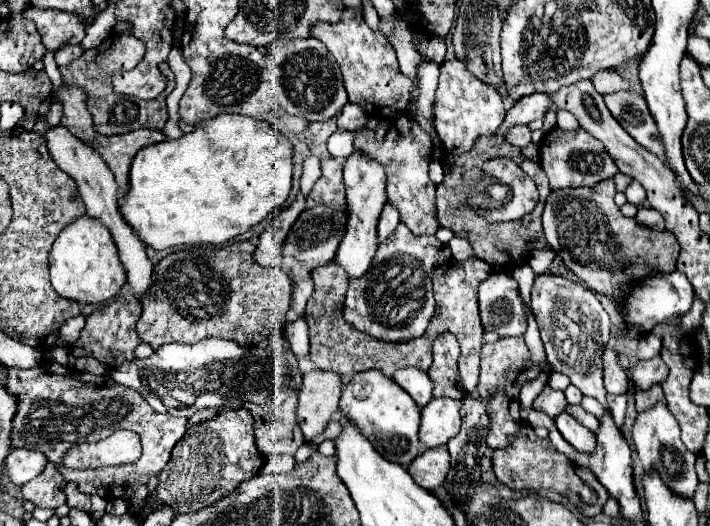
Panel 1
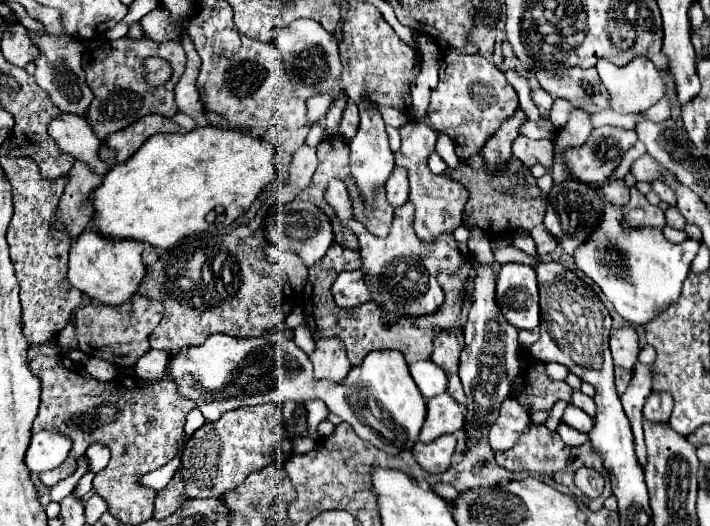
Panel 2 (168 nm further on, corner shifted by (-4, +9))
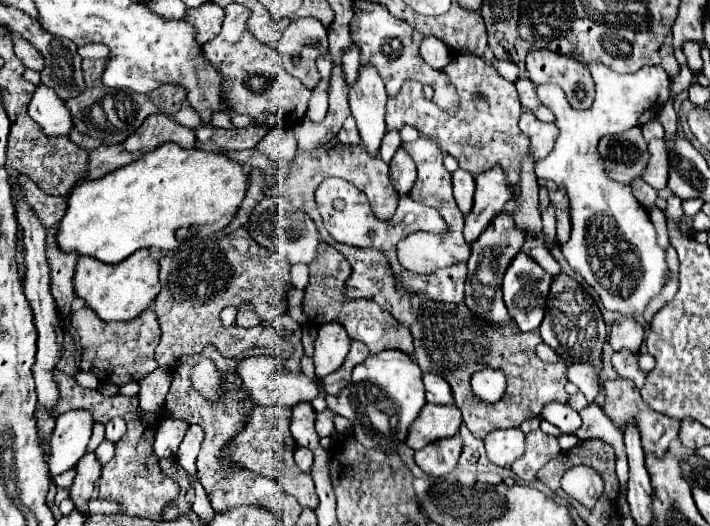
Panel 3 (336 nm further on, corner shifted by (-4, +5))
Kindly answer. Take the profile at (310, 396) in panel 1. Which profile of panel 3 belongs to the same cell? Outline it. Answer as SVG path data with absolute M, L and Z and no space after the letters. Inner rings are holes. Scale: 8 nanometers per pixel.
M323 323L317 327L315 339L315 373L319 379L337 371L349 353L349 335L341 323Z

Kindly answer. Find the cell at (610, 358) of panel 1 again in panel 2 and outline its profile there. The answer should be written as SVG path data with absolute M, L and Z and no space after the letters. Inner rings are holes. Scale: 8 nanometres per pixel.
M623 327L617 329L611 335L611 353L613 353L613 365L621 367L625 371L633 371L633 365L639 355L639 341L633 329Z

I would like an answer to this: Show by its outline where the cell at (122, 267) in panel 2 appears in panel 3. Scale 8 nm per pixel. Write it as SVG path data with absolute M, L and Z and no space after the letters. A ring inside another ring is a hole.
M139 249L125 261L117 265L105 265L93 257L79 257L75 269L75 293L81 297L89 309L105 321L131 321L141 311L145 311L161 291L159 263L151 259L149 249Z

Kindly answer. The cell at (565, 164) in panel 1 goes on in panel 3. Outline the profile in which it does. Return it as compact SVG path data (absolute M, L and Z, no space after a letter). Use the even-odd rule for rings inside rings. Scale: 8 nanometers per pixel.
M633 127L619 135L605 135L599 141L599 153L605 161L607 175L619 183L631 183L641 177L649 163L647 141L639 127Z

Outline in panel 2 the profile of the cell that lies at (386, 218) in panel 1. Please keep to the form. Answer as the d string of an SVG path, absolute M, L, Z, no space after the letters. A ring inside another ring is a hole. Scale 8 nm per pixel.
M395 167L393 175L389 177L389 183L385 185L385 195L389 205L401 207L409 201L409 185L407 185L407 175L401 171L401 167Z

